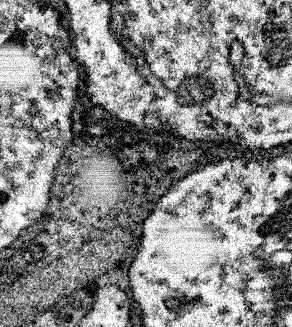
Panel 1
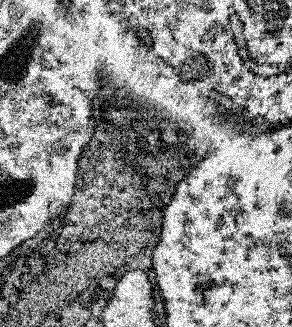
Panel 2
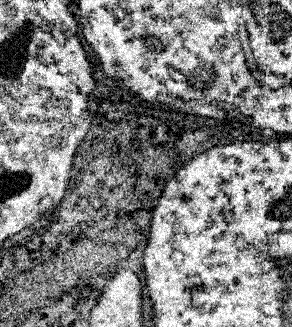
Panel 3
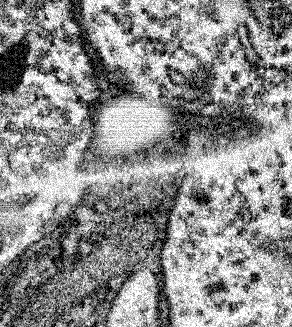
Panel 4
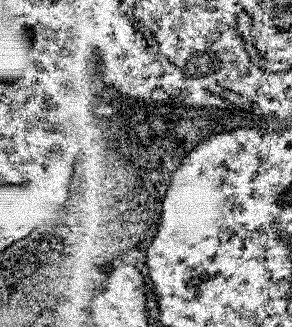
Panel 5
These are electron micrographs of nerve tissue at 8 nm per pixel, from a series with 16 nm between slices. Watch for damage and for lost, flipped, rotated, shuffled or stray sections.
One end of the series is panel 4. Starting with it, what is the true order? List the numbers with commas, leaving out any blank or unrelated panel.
4, 3, 2, 5, 1

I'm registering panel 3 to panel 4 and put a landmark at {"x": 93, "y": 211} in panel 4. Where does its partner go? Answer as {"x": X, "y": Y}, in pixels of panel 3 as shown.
{"x": 75, "y": 208}

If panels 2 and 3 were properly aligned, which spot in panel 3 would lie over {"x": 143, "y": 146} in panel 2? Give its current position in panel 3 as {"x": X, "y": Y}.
{"x": 134, "y": 142}

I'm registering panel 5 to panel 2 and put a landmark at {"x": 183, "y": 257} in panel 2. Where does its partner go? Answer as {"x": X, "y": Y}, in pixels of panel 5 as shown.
{"x": 178, "y": 251}

